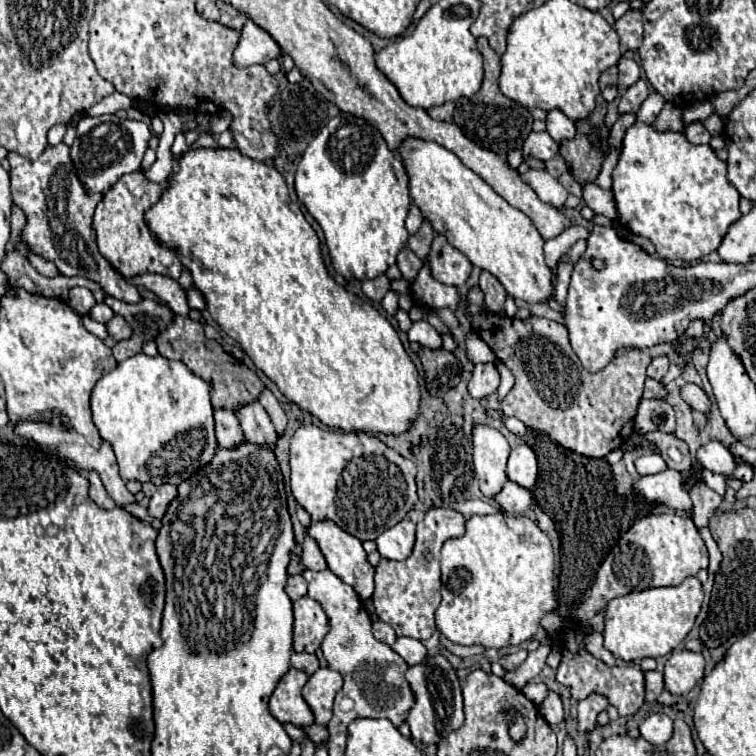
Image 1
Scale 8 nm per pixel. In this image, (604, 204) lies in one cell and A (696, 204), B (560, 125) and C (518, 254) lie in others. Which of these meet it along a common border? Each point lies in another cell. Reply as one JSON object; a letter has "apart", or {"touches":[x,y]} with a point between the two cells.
{"A":{"touches":[615,203]},"B":"apart","C":"apart"}

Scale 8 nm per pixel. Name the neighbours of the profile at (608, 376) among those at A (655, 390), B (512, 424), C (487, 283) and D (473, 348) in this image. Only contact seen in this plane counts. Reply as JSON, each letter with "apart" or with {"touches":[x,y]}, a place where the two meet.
{"A":{"touches":[643,388]},"B":{"touches":[517,419]},"C":{"touches":[486,305]},"D":{"touches":[485,342]}}

